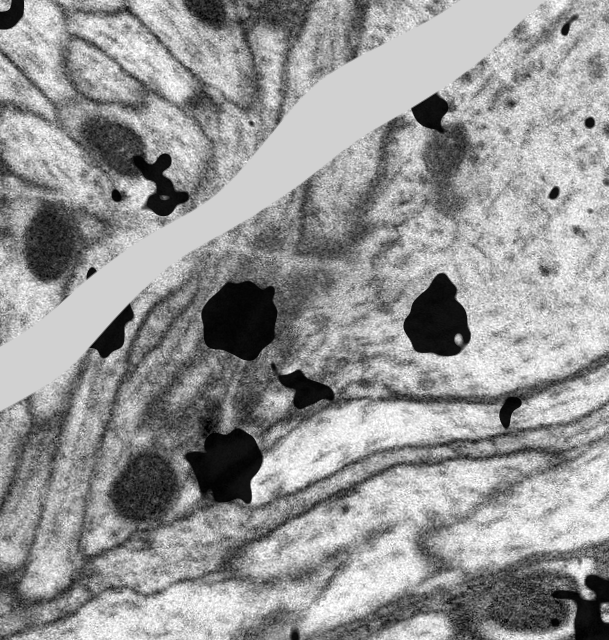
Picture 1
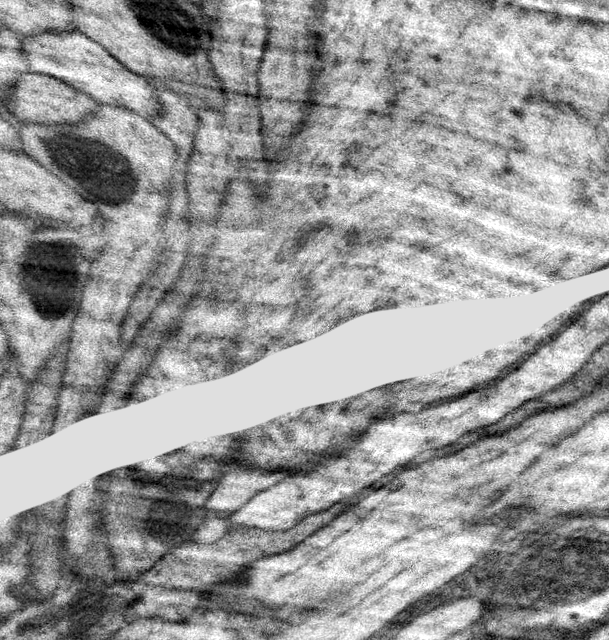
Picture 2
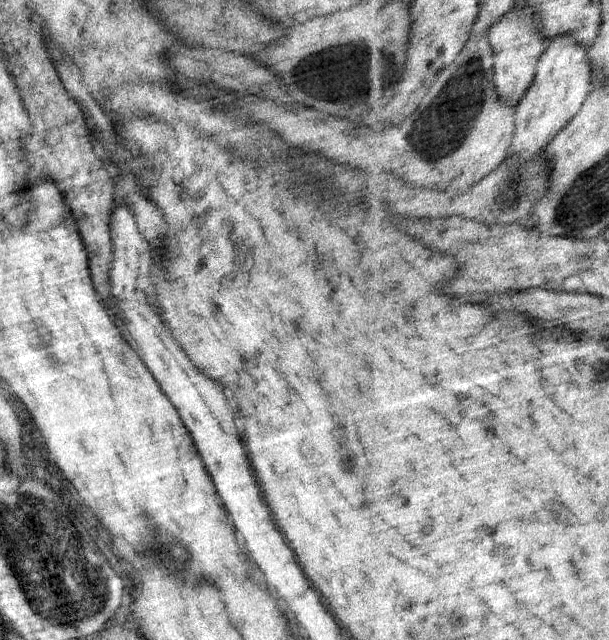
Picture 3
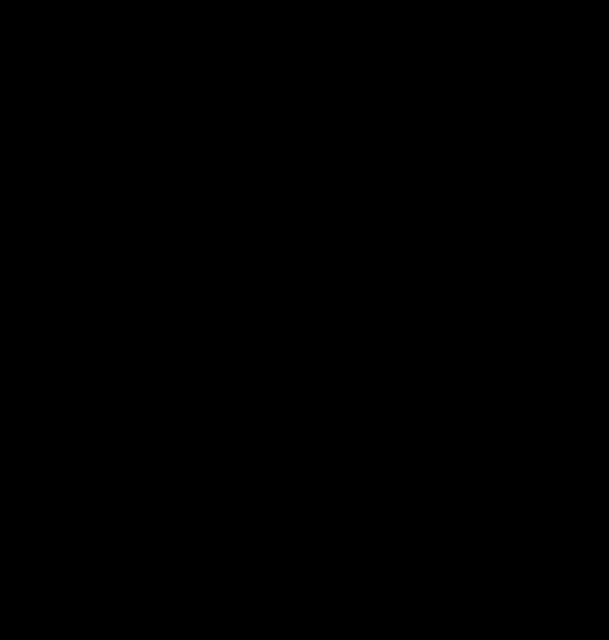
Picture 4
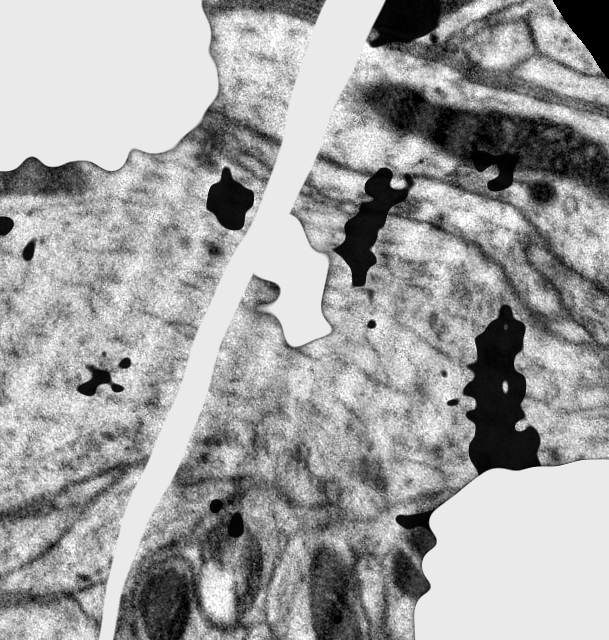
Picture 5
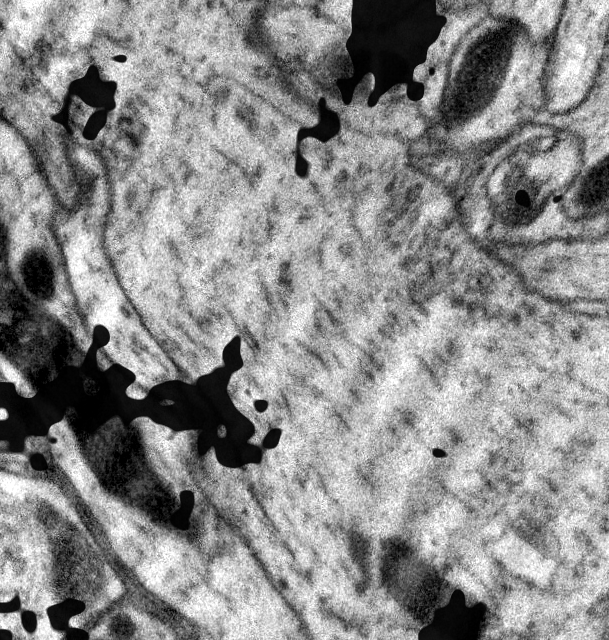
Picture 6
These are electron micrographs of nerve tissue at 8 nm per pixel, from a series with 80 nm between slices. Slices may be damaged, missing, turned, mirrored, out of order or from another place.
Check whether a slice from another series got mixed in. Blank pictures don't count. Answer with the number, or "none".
none

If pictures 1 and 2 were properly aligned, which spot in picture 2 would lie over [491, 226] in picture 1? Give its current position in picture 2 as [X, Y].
[450, 158]

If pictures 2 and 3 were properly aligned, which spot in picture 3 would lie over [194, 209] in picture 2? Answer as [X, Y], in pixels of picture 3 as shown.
[401, 219]

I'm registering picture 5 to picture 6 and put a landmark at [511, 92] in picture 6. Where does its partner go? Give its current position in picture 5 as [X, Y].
[300, 633]

